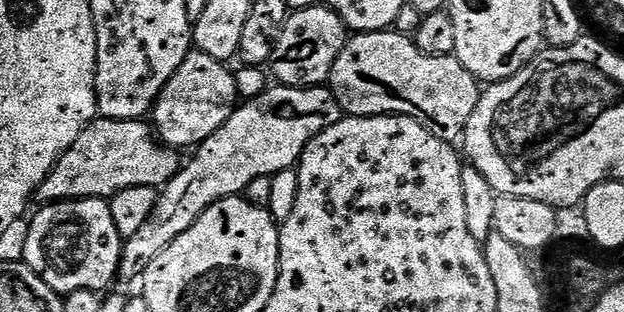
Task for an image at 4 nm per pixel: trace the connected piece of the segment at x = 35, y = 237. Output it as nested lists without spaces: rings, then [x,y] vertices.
[[[69,198],[66,202],[49,202],[38,207],[40,210],[29,218],[29,240],[25,240],[23,261],[49,288],[61,296],[78,290],[103,292],[111,281],[116,281],[119,272],[119,261],[123,255],[125,239],[117,232],[113,224],[113,212],[110,201],[101,198]]]

